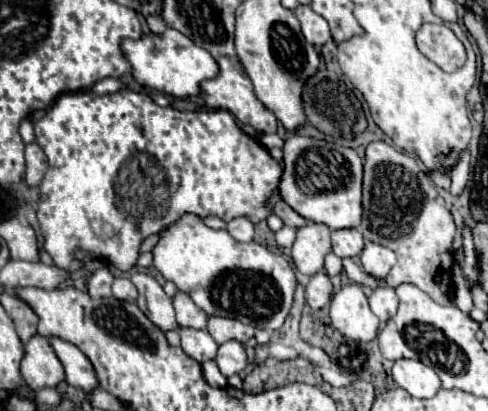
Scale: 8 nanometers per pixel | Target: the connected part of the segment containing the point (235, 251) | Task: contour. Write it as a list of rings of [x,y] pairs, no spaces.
[[[183,215],[161,235],[153,249],[153,265],[207,315],[239,319],[265,331],[275,331],[283,325],[297,285],[285,255],[277,255],[255,241],[235,241],[227,231],[205,227],[197,215]]]

